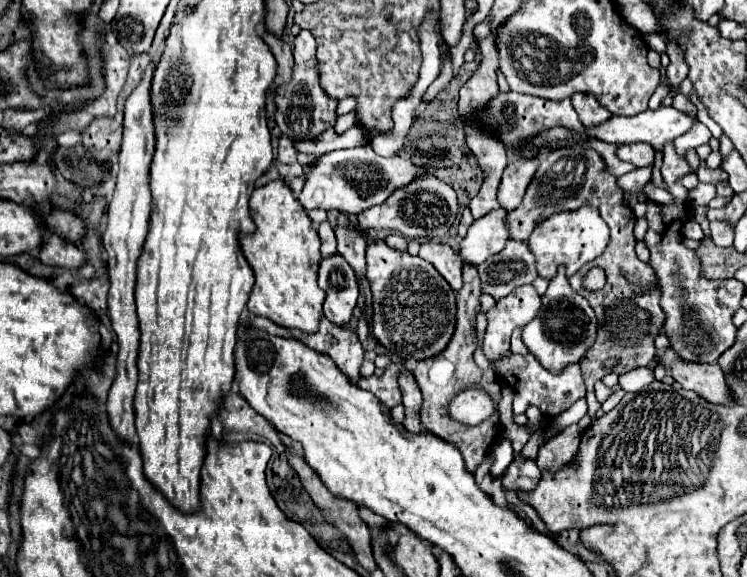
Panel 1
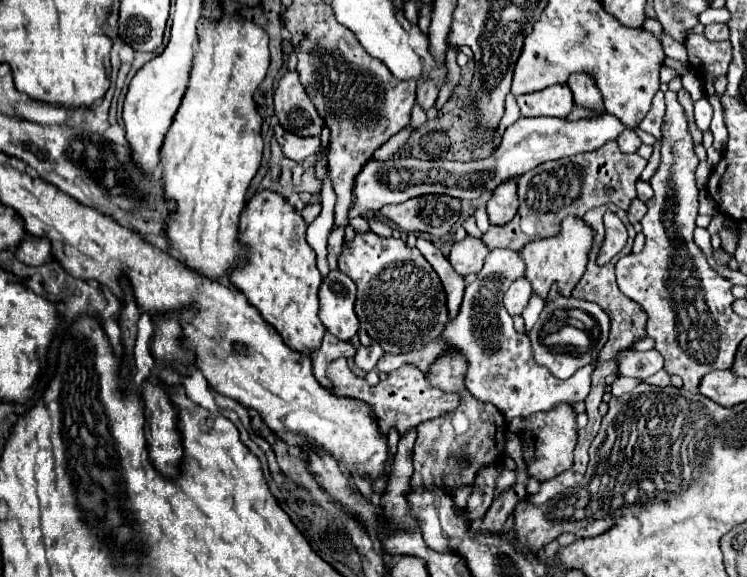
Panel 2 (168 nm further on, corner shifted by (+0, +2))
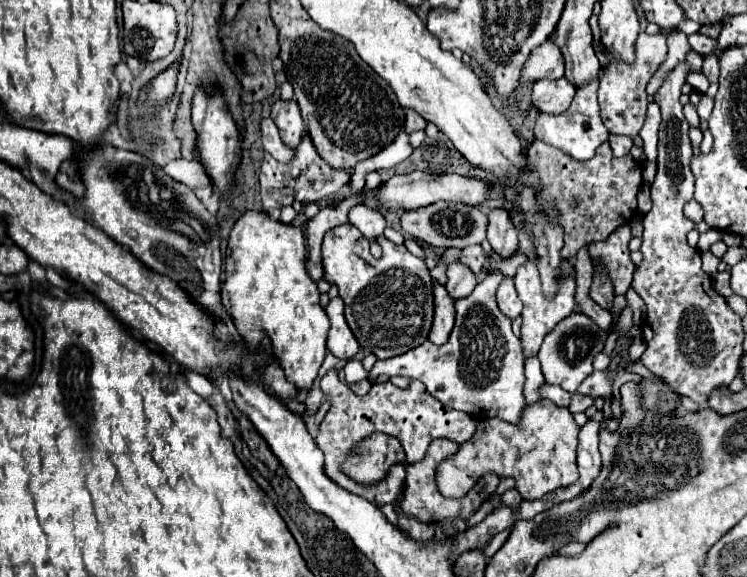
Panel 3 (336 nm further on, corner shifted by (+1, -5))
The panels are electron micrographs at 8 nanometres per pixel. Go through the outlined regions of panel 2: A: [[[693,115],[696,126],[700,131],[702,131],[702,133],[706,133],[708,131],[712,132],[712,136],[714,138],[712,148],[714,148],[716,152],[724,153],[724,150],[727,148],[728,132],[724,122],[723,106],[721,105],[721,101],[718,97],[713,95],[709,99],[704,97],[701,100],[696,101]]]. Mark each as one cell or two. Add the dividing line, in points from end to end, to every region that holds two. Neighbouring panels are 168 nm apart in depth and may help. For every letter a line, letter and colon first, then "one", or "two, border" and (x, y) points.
A: two, border (709, 99), (708, 101), (712, 108), (710, 130)

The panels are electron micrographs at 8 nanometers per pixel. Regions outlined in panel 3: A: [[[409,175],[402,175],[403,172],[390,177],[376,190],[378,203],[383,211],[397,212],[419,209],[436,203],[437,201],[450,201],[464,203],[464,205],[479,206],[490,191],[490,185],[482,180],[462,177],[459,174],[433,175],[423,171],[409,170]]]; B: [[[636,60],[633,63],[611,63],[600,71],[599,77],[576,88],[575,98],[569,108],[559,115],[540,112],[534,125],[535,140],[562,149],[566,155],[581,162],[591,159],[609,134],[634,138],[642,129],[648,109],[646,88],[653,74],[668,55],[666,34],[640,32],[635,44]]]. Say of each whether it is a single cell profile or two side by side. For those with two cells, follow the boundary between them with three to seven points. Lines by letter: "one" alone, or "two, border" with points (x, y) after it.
A: one
B: two, border (599, 77), (597, 101), (600, 119), (610, 133)

